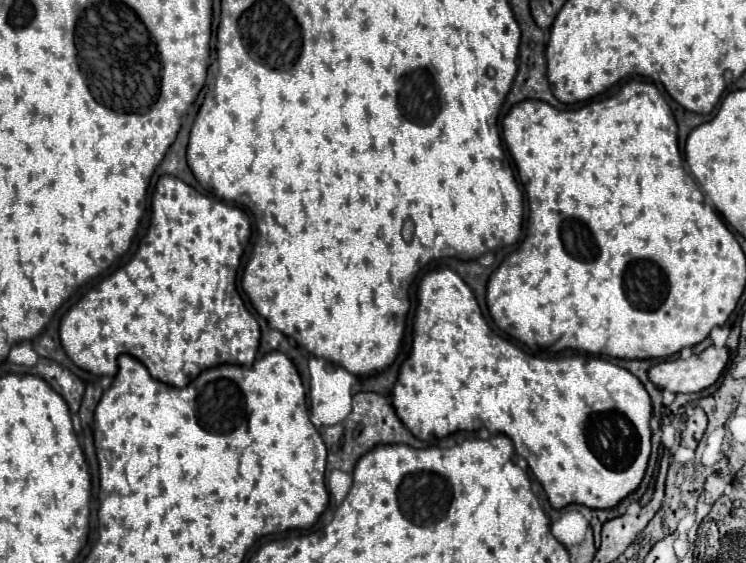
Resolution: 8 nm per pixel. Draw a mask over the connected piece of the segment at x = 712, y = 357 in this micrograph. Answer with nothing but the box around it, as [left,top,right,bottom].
[648,345,730,393]

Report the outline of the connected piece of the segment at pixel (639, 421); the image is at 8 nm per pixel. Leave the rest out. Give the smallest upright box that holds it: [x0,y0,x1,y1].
[392,267,652,509]

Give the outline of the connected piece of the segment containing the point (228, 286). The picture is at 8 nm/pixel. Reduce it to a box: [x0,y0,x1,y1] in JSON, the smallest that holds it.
[60,175,260,387]

